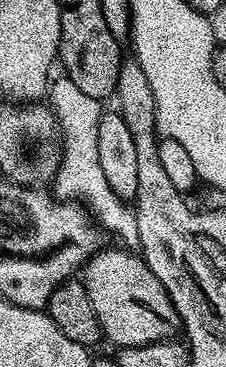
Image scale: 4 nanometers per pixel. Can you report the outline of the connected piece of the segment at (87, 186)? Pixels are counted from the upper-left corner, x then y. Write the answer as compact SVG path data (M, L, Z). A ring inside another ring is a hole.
M54 79L51 80L48 90L48 109L54 114L57 128L60 130L60 164L52 182L53 192L63 201L84 203L95 222L107 234L115 233L122 240L119 242L123 246L137 246L138 232L134 222L133 206L129 200L117 197L113 191L104 187L102 172L94 156L100 116L99 101L81 96L76 83L65 79L59 81Z

